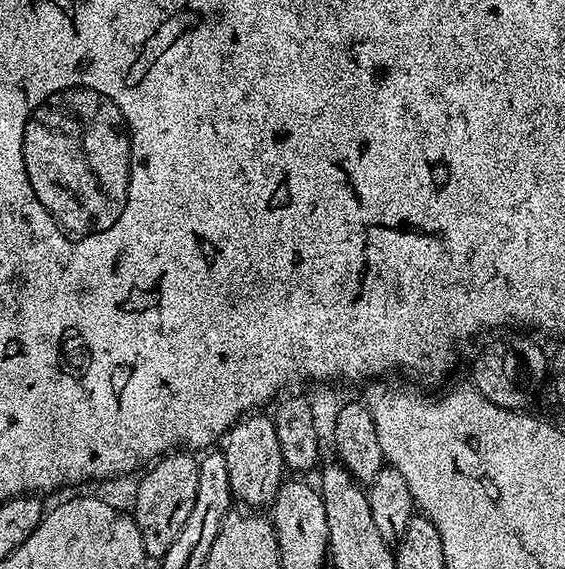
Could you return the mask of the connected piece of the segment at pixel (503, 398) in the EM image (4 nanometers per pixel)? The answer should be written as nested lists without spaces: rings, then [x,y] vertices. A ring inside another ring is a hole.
[[[500,330],[495,333],[496,344],[488,344],[485,348],[480,348],[472,356],[468,368],[472,371],[471,387],[475,388],[494,406],[503,408],[514,408],[524,410],[529,407],[528,396],[516,385],[516,371],[520,368],[520,360],[528,367],[528,376],[534,383],[540,384],[548,376],[548,356],[532,340],[527,340],[527,335],[519,331]],[[509,335],[509,336],[507,336]]]

